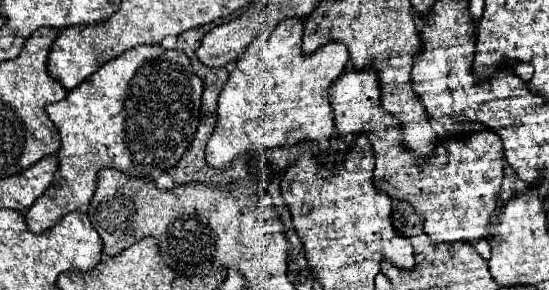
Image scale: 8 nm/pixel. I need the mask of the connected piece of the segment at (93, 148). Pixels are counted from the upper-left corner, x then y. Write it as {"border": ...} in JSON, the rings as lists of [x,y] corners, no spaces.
{"border":[[[148,44],[136,46],[120,54],[118,58],[108,60],[78,88],[70,90],[64,100],[46,106],[46,112],[56,124],[62,140],[58,152],[60,166],[54,174],[50,188],[26,212],[30,232],[44,232],[68,212],[88,204],[96,188],[96,174],[102,166],[114,166],[122,172],[142,176],[148,180],[156,180],[168,168],[176,166],[190,142],[194,140],[194,132],[200,118],[200,98],[202,80],[194,74],[188,56],[182,50],[166,50],[160,44]]]}

